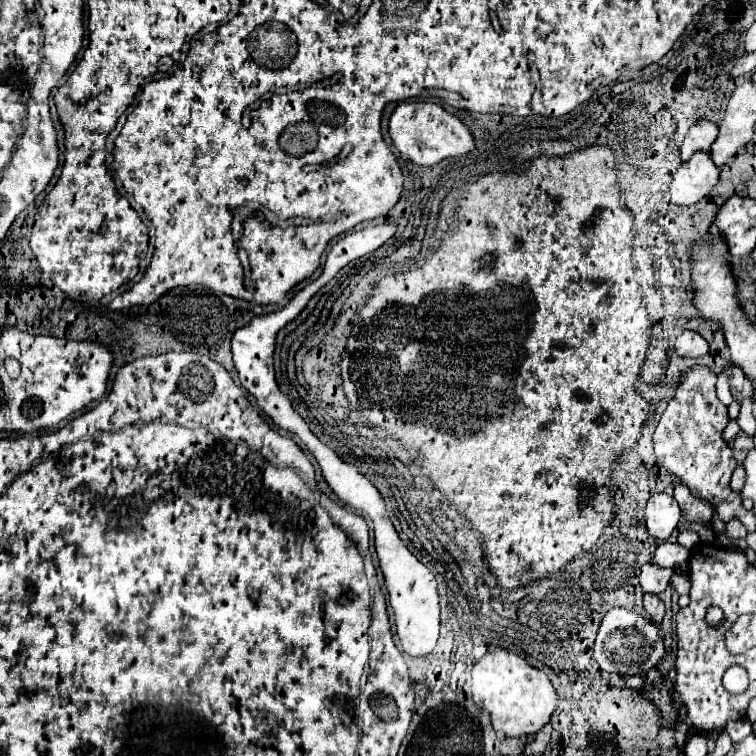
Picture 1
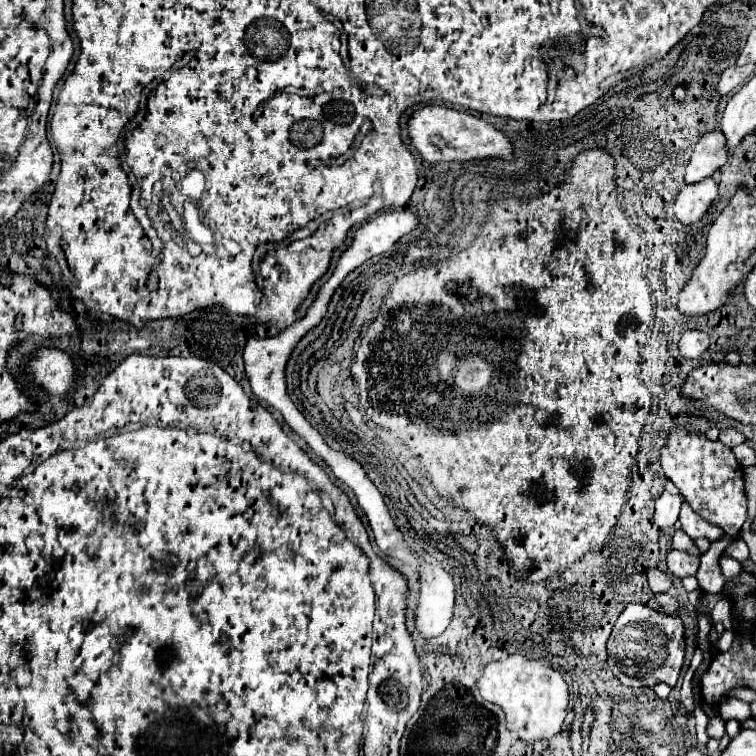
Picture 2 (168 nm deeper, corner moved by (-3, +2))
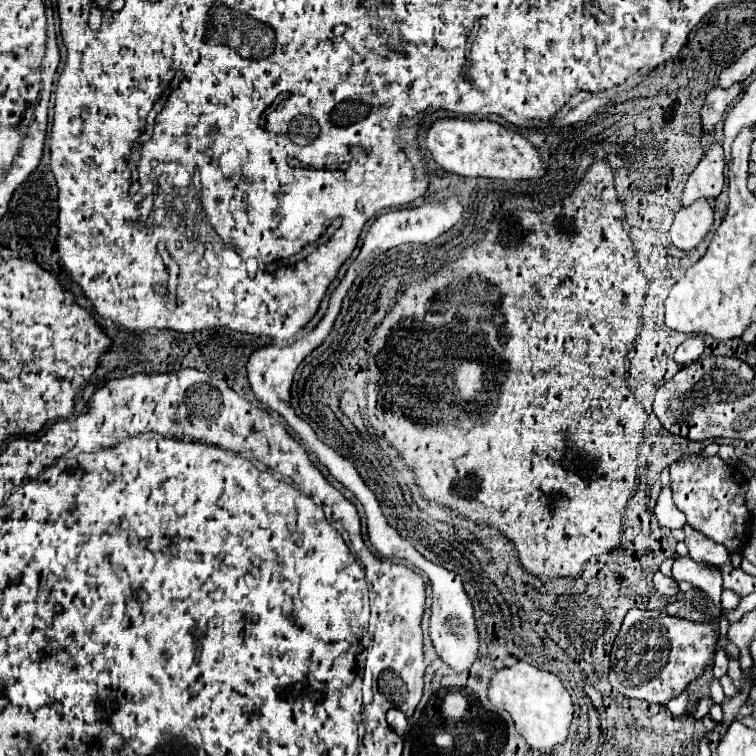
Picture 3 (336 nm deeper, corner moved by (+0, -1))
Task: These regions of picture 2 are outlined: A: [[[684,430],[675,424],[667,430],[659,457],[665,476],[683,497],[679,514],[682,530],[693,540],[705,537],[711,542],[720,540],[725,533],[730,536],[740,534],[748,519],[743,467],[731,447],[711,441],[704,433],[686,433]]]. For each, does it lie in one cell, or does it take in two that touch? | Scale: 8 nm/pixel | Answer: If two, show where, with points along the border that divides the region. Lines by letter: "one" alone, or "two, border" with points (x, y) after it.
A: two, border (683, 500), (703, 518), (716, 524), (724, 533)

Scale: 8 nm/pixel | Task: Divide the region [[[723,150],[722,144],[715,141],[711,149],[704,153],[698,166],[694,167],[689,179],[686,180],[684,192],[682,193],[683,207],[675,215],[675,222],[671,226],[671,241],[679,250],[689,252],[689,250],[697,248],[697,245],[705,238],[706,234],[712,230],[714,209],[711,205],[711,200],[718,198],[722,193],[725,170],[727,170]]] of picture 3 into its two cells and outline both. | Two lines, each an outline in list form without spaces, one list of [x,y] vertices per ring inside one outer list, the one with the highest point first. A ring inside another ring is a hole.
[[[715,141],[711,149],[704,153],[698,166],[694,167],[682,193],[683,207],[689,207],[699,199],[711,201],[722,193],[727,170],[723,150],[722,144]]]
[[[696,200],[689,207],[682,207],[671,226],[671,241],[679,250],[693,250],[712,230],[714,209],[711,201]]]

